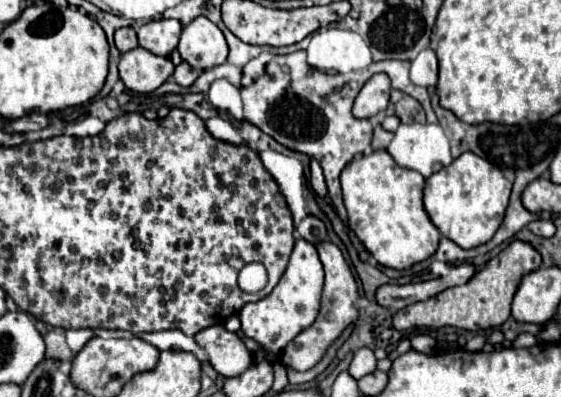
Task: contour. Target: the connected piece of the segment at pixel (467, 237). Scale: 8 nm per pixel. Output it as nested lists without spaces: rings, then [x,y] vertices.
[[[467,151],[453,159],[451,165],[425,179],[425,211],[443,237],[455,241],[463,249],[471,249],[487,243],[495,235],[503,221],[509,193],[511,183],[505,179],[503,171]]]

